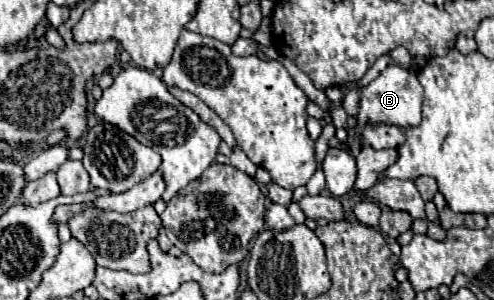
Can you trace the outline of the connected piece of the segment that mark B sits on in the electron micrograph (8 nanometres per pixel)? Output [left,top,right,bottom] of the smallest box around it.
[356,65,424,129]

